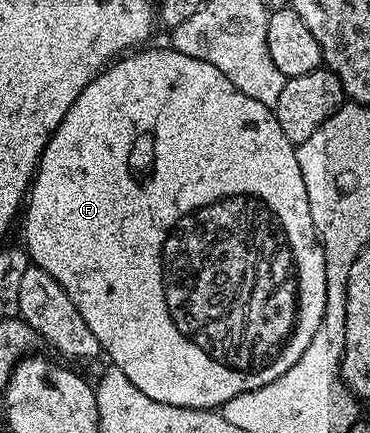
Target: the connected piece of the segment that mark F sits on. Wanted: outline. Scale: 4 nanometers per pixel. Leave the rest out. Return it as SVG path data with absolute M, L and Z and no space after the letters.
M163 46L163 48L150 48L145 50L134 50L129 54L113 61L110 67L105 68L96 78L92 78L89 88L80 90L76 102L68 110L66 120L60 122L57 130L50 135L50 143L42 151L42 159L39 160L32 181L32 191L24 201L24 216L26 212L26 241L24 247L32 257L33 263L42 267L46 272L52 274L60 282L60 286L66 288L68 298L72 298L72 306L80 310L80 318L88 322L92 334L96 334L96 342L103 353L110 355L109 363L113 367L124 370L128 382L140 390L140 394L148 394L156 402L164 402L168 406L184 406L185 408L209 408L211 410L221 409L236 394L244 394L248 390L256 390L260 386L266 386L284 370L288 370L296 364L300 354L308 348L308 342L312 340L312 334L316 332L323 317L324 302L326 301L326 263L322 246L318 242L318 235L312 222L312 210L308 210L308 190L304 190L304 174L300 174L300 162L298 161L298 149L291 140L284 135L274 123L274 109L264 106L264 102L256 102L256 98L248 98L248 94L240 94L216 70L214 66L208 66L208 62L200 62L200 58L188 58L188 54L180 54L176 49Z

